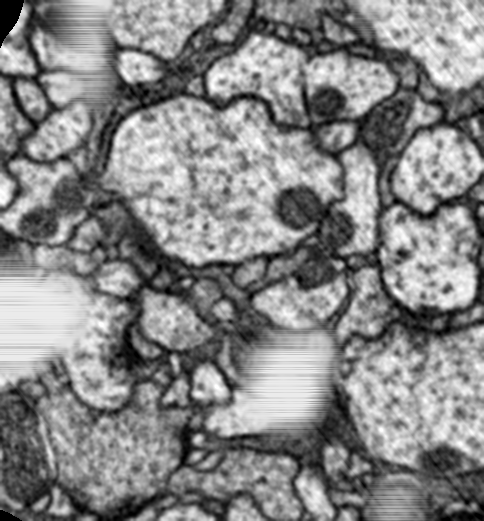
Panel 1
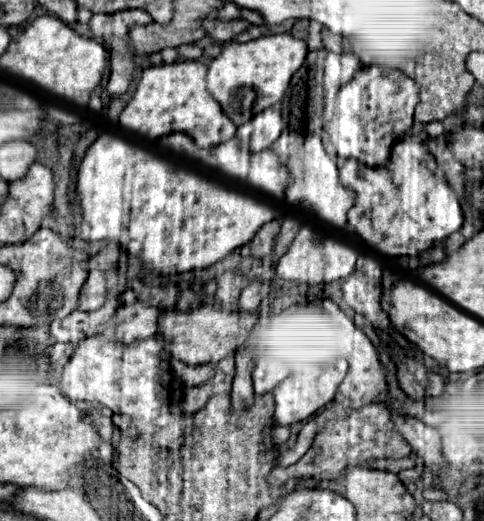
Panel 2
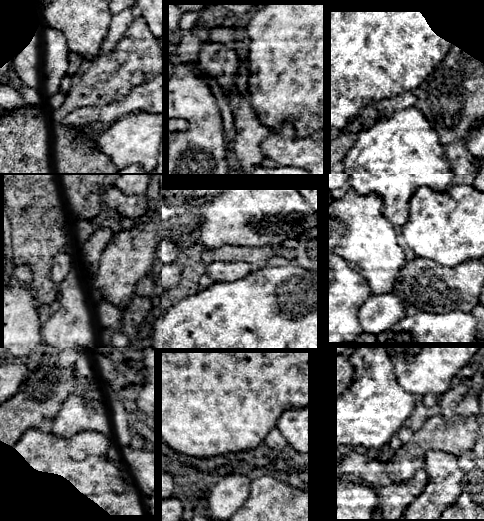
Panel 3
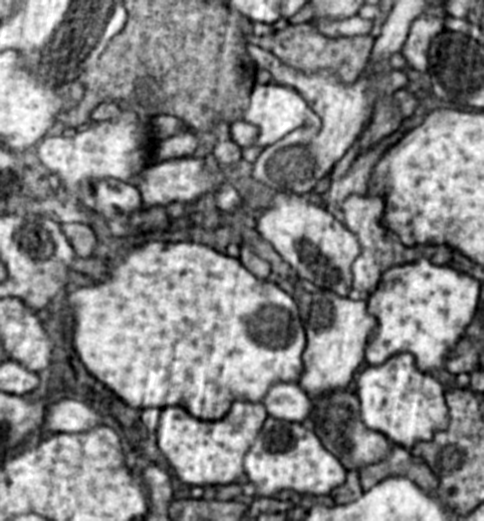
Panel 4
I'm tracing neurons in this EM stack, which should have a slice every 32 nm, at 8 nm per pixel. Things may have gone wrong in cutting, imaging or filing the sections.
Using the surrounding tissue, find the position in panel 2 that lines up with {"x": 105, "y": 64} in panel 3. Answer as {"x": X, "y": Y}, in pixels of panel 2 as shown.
{"x": 350, "y": 457}

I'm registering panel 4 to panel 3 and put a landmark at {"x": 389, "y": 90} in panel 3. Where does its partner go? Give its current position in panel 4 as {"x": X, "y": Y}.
{"x": 475, "y": 254}

